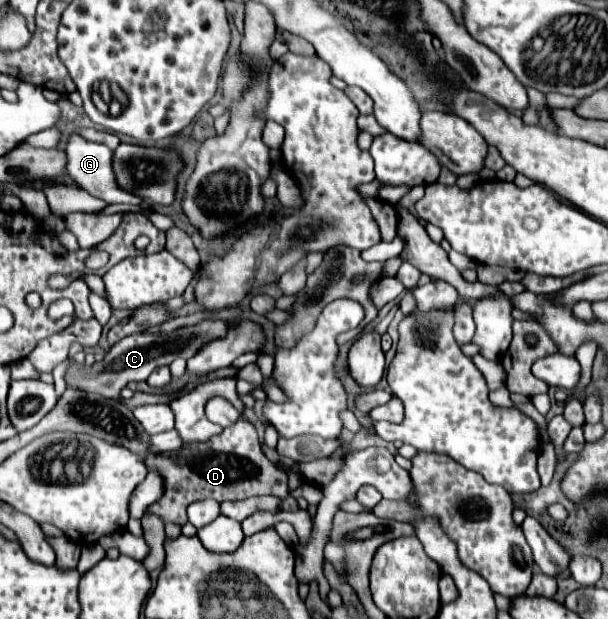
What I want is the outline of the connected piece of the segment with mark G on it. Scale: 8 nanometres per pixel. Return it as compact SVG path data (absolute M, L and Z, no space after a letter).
M71 135L69 143L65 147L67 151L67 171L69 177L87 193L91 193L97 199L103 199L105 203L127 203L127 205L141 205L141 197L125 191L119 187L115 173L113 173L113 151L107 149L101 143L91 143L83 139L81 135Z

